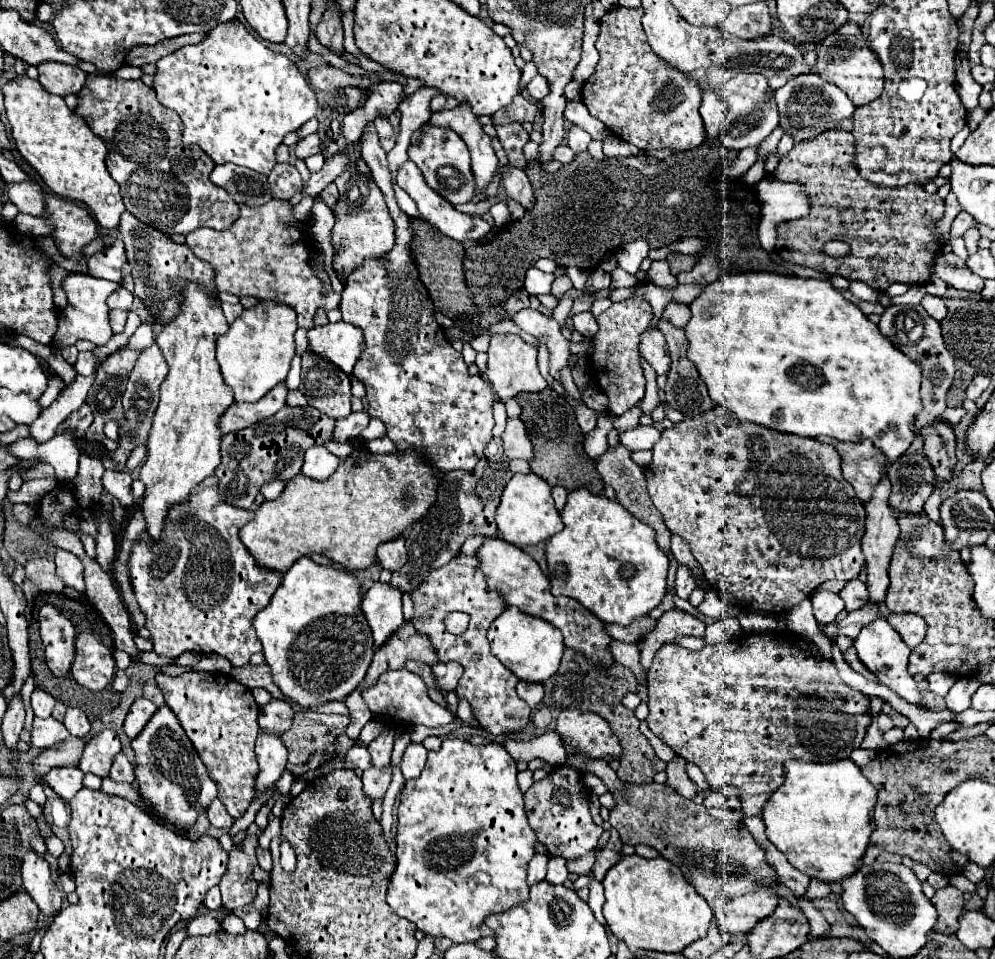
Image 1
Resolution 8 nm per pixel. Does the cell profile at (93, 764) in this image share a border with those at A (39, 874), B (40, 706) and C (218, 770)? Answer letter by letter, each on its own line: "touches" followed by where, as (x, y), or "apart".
A: apart
B: apart
C: apart

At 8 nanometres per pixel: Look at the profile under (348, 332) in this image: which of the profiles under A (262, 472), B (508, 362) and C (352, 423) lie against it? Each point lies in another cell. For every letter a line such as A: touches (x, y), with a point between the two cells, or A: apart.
A: apart
B: apart
C: apart

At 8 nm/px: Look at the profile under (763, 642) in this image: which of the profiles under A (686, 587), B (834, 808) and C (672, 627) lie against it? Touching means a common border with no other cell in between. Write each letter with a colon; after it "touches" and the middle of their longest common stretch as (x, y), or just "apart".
A: apart
B: touches (806, 761)
C: touches (655, 653)

